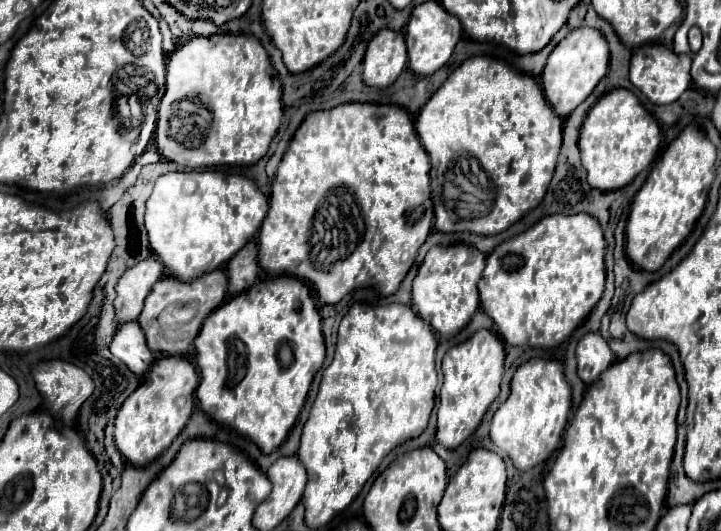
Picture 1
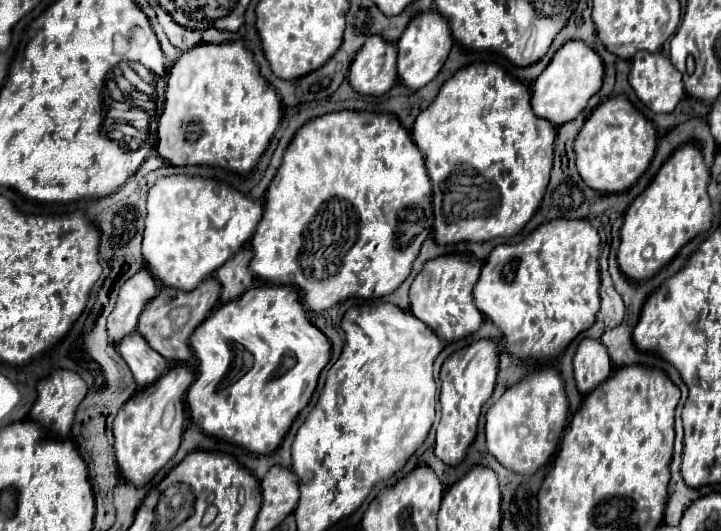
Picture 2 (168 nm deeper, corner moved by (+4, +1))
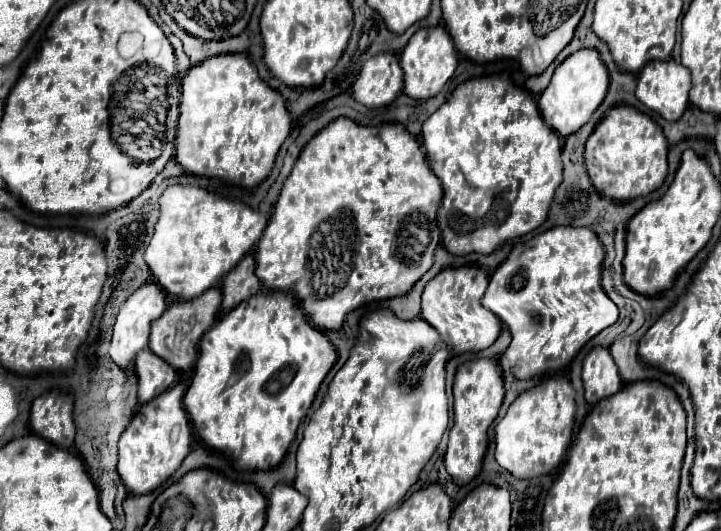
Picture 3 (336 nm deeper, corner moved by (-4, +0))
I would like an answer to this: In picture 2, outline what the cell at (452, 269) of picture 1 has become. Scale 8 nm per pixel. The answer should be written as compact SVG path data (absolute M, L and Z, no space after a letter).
M470 253L442 255L426 261L410 287L410 311L424 321L440 339L458 341L474 333L482 323L482 313L476 309L472 289L482 271L482 261Z

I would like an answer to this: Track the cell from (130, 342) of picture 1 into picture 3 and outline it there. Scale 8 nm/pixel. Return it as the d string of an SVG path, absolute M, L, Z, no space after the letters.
M142 350L134 360L134 370L138 376L138 402L146 404L150 398L162 394L176 380L176 370L158 358L152 350Z

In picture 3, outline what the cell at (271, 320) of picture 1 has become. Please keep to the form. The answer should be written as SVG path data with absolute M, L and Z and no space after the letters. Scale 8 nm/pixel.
M288 292L256 294L224 314L200 340L200 354L192 382L184 394L184 406L198 436L214 450L232 458L236 470L272 470L296 438L298 424L314 402L314 396L336 362L330 340L310 326L304 312Z

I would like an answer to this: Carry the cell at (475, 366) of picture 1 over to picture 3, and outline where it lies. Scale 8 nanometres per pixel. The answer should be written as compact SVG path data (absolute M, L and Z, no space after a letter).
M478 358L464 362L454 378L454 426L450 430L448 450L444 456L444 466L452 476L454 484L468 484L482 468L482 458L488 448L488 428L496 420L504 400L502 372L496 360Z

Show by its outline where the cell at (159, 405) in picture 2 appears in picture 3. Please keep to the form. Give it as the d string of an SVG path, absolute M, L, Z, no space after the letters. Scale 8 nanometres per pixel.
M176 384L170 390L162 392L158 398L140 406L138 414L132 418L128 428L122 432L118 440L120 460L118 460L118 474L124 486L134 492L136 496L154 492L162 482L166 482L182 464L182 460L190 452L192 432L190 422L182 404L186 386Z

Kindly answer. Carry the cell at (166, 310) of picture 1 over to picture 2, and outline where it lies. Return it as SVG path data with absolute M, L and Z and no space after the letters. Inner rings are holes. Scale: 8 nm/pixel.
M208 277L206 281L202 281L202 285L198 285L198 289L188 293L180 289L162 287L158 291L158 297L154 297L154 301L150 301L150 305L146 305L146 309L142 311L142 317L138 319L138 333L168 361L186 363L192 357L190 335L218 305L220 289L222 287L214 277ZM174 309L182 309L182 311L174 311Z

